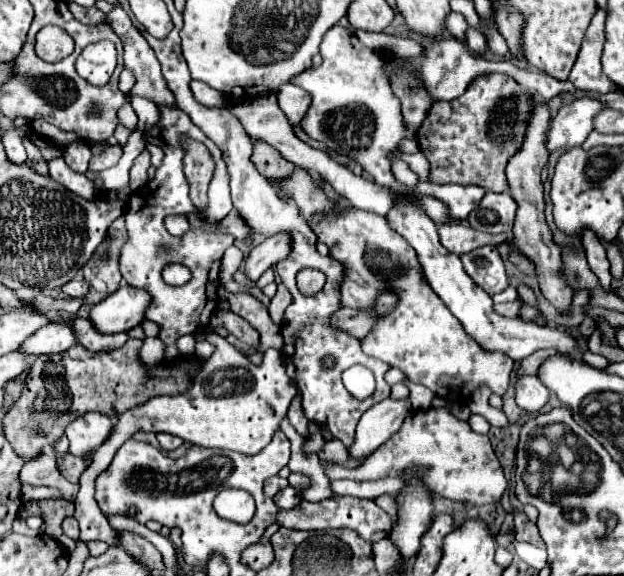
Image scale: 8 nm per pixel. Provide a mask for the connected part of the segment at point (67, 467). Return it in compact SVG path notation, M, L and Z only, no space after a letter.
M89 452L87 456L73 456L73 454L63 454L57 456L57 466L59 472L73 484L79 484L79 476L83 474L83 470L93 462L93 452Z

